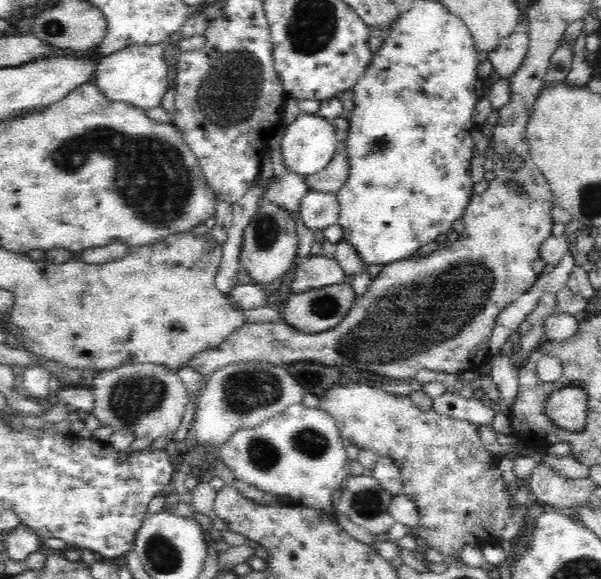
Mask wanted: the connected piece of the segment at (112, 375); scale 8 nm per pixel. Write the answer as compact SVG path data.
M126 363L120 367L100 370L94 377L93 384L95 385L92 389L95 402L90 413L97 417L102 426L111 427L113 431L129 429L133 431L136 440L150 437L153 442L168 435L170 443L174 441L174 433L178 431L178 427L182 423L186 404L189 402L186 386L175 371L158 363Z

